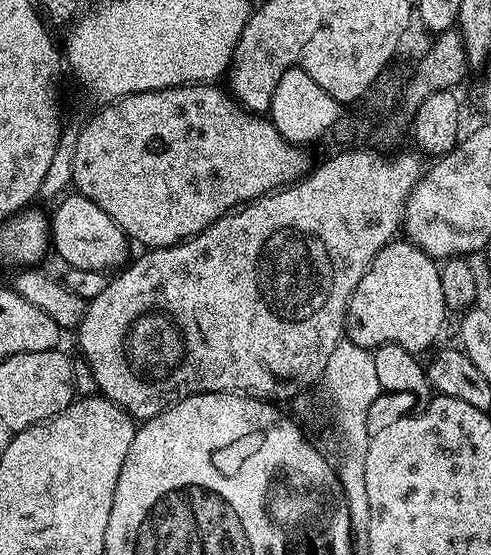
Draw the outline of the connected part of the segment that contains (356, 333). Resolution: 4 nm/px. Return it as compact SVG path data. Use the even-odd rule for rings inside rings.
M393 240L380 249L370 268L366 268L362 280L358 280L358 288L354 288L346 308L344 333L348 340L370 351L378 346L398 344L407 350L421 352L439 336L444 326L444 313L446 307L442 300L442 280L437 259L410 241Z

